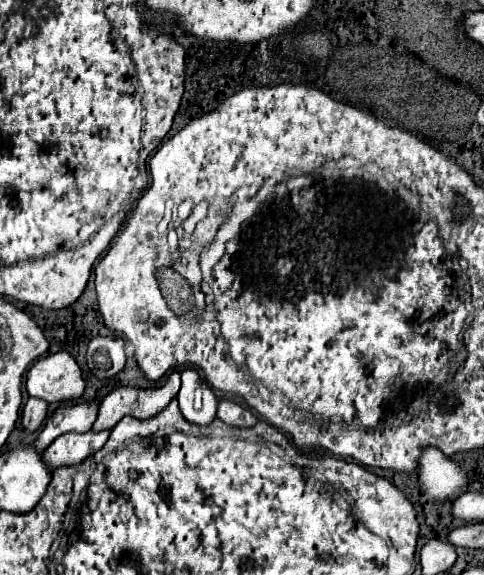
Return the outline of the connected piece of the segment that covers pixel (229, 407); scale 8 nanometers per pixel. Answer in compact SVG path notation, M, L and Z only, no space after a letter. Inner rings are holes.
M228 399L220 401L220 405L218 405L218 419L224 421L226 425L238 427L238 429L254 427L256 421L258 421L256 415L248 407L244 407L244 405L236 403L236 401L228 401Z

